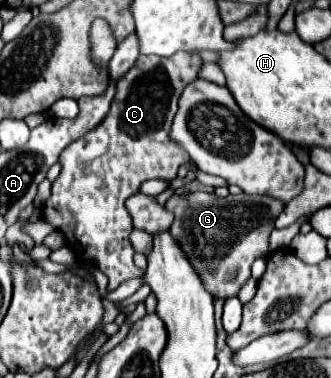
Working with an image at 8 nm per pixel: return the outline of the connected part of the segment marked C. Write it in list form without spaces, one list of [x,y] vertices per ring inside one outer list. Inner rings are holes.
[[[179,52],[171,58],[141,54],[133,68],[119,78],[107,118],[91,134],[75,140],[59,158],[63,168],[53,182],[41,218],[61,230],[71,248],[73,240],[77,242],[83,258],[89,256],[89,262],[109,278],[109,292],[127,278],[143,276],[133,264],[135,252],[129,242],[133,224],[125,200],[137,194],[145,180],[173,180],[177,168],[189,162],[187,152],[171,142],[169,130],[177,112],[177,100],[183,88],[199,78],[201,66],[199,52]]]

